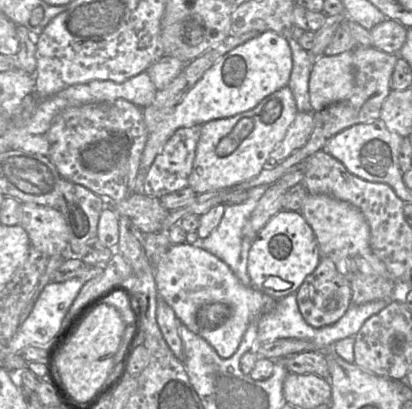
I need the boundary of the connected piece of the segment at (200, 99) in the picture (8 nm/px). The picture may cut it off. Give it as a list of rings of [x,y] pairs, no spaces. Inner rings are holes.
[[[272,30],[262,32],[226,53],[204,73],[172,113],[149,133],[140,170],[149,170],[156,156],[179,128],[203,125],[214,119],[228,118],[251,110],[265,97],[288,86],[292,67],[292,51],[288,41]]]

